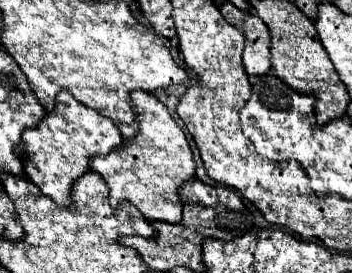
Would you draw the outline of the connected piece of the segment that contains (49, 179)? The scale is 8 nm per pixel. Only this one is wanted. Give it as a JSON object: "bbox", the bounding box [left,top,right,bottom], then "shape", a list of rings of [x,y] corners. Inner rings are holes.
{"bbox":[20,91,124,207],"shape":[[[60,91],[56,95],[56,105],[52,111],[46,111],[46,117],[40,119],[40,125],[36,125],[36,129],[24,129],[24,137],[20,141],[20,149],[24,149],[24,173],[26,177],[40,187],[40,191],[50,197],[54,203],[68,207],[72,203],[70,199],[70,189],[72,183],[82,177],[88,171],[88,159],[92,155],[106,155],[112,149],[120,147],[124,143],[118,127],[108,121],[104,115],[100,115],[94,109],[88,109],[86,105],[82,105],[80,101],[76,101],[72,97],[72,93],[68,91]]]}

